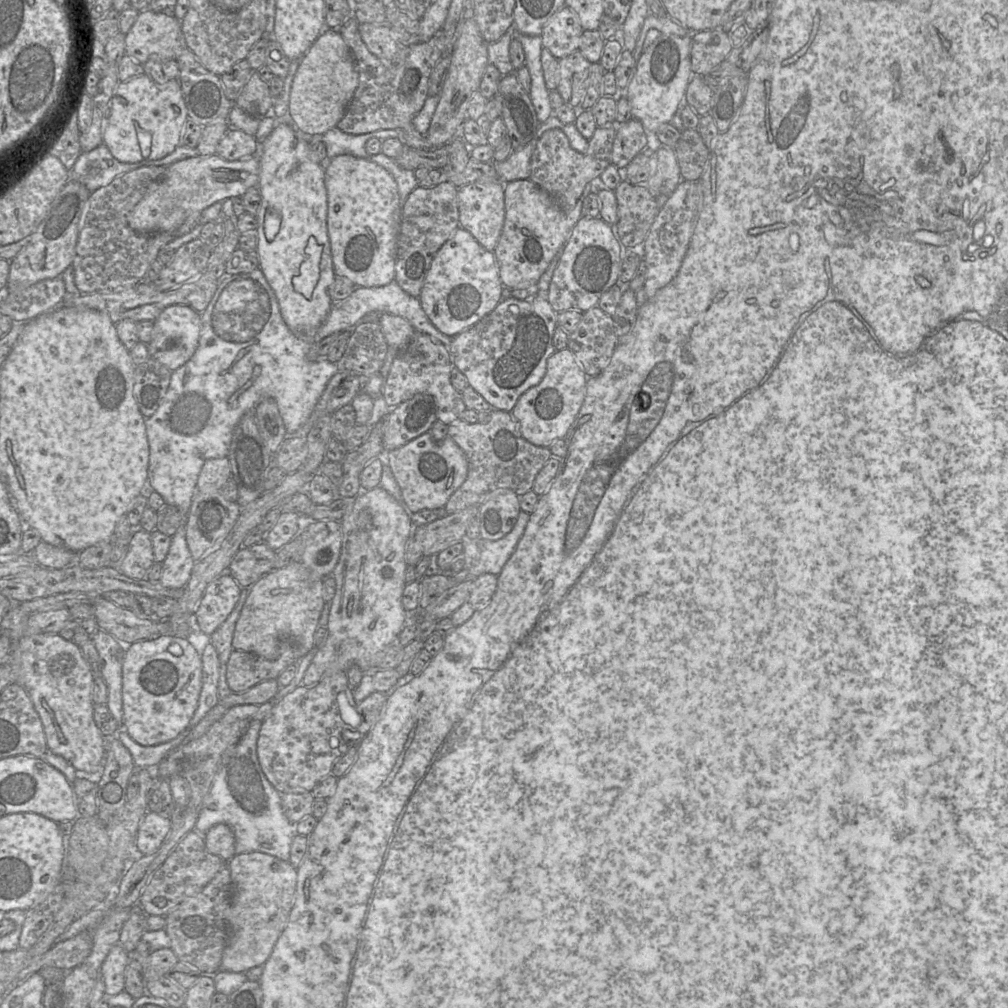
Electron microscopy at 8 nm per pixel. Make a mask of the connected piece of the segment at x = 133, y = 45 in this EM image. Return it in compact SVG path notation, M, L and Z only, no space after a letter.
M148 8L139 12L132 27L125 35L125 54L140 64L144 64L151 55L176 60L181 47L185 47L181 20L178 20L174 15L154 12Z

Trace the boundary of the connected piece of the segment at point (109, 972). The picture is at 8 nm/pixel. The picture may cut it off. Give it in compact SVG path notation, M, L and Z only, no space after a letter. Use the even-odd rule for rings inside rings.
M119 942L110 949L100 968L106 995L116 995L124 990L124 970L130 958L131 954Z

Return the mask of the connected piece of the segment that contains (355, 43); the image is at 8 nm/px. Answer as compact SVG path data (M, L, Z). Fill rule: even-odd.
M352 15L338 28L331 29L338 30L345 40L353 55L358 72L358 86L343 118L337 123L336 127L345 133L354 135L366 134L377 130L402 128L407 123L412 122L413 118L423 108L425 100L429 96L429 77L437 62L445 53L445 34L441 28L429 41L410 46L400 46L392 60L381 60L368 50L361 38L358 25L359 23Z

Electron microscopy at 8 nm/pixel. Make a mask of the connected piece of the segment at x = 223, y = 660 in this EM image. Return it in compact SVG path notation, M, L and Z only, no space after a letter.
M242 590L240 598L227 617L227 619L209 636L209 641L216 649L219 658L219 681L218 681L218 700L228 696L232 692L226 681L227 663L231 652L233 651L232 639L236 622L240 616L242 607L248 596L248 590Z

